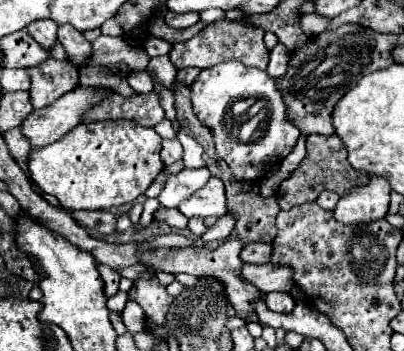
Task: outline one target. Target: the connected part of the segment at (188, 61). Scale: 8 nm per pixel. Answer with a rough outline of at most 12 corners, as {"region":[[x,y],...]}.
{"region":[[218,19],[172,45],[176,69],[238,59],[266,69],[264,29]]}

